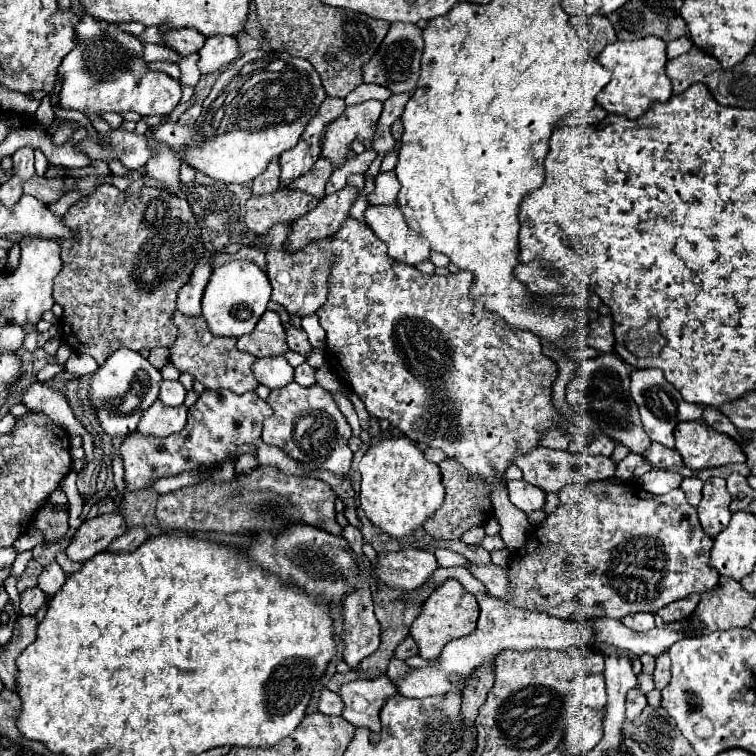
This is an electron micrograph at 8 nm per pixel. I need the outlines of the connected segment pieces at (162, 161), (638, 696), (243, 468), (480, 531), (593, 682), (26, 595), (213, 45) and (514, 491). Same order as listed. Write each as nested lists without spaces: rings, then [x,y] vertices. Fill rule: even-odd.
[[[158,147],[154,159],[146,163],[146,175],[158,183],[158,187],[178,195],[180,193],[180,163],[174,159],[174,151]]]
[[[638,689],[628,691],[628,695],[626,695],[626,717],[628,719],[636,719],[646,705],[648,705],[646,697]]]
[[[240,455],[240,457],[236,459],[236,473],[246,475],[246,473],[254,471],[256,465],[258,465],[258,461],[256,461],[254,455]]]
[[[476,525],[476,527],[470,527],[460,539],[462,539],[466,545],[478,545],[484,535],[486,535],[486,533],[484,533],[484,527],[482,527],[482,525]]]
[[[602,673],[586,677],[582,705],[588,709],[598,709],[598,711],[604,709],[604,705],[606,705],[606,681],[604,681]]]
[[[38,587],[26,589],[24,593],[20,593],[20,609],[22,609],[22,615],[36,615],[36,611],[46,605],[46,601],[48,601],[46,595]]]
[[[224,35],[208,37],[208,41],[198,53],[200,53],[198,69],[202,75],[216,73],[240,57],[238,41],[234,37],[224,37]]]
[[[524,479],[510,481],[508,483],[508,493],[510,493],[510,501],[522,511],[542,509],[542,505],[546,501],[546,493],[538,487],[534,487],[534,485],[530,485]]]

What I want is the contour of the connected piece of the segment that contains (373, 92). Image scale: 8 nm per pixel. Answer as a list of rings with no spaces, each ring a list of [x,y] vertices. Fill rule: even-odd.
[[[362,83],[358,85],[350,95],[346,96],[346,105],[355,105],[360,101],[368,101],[368,99],[378,99],[378,101],[386,101],[390,97],[390,91],[386,87],[380,87],[380,85],[368,85],[368,83]]]

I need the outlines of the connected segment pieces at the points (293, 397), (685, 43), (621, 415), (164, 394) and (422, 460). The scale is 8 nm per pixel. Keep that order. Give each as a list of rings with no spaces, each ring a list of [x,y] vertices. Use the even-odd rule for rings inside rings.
[[[292,381],[284,387],[272,389],[266,403],[274,409],[274,413],[264,421],[264,443],[282,449],[288,457],[298,461],[306,473],[324,469],[338,477],[346,477],[352,463],[352,451],[348,447],[352,429],[334,403],[330,391],[320,385],[302,387]]]
[[[688,35],[670,41],[670,43],[668,43],[668,59],[674,59],[674,57],[678,57],[678,55],[690,51],[690,47],[694,47],[694,43],[690,41]]]
[[[604,353],[604,355],[598,355],[596,359],[584,361],[578,367],[574,379],[566,387],[566,401],[570,403],[570,407],[574,411],[578,411],[578,413],[590,417],[594,423],[598,423],[600,429],[608,437],[626,445],[632,453],[644,455],[648,451],[648,447],[652,445],[652,441],[642,427],[638,405],[634,403],[634,399],[630,399],[628,383],[630,383],[630,367],[618,355]]]
[[[162,381],[160,383],[160,395],[158,399],[166,405],[166,407],[180,407],[184,403],[186,391],[178,381]]]
[[[404,435],[382,439],[360,459],[360,507],[366,517],[392,537],[406,537],[442,505],[444,485],[440,467],[424,457],[424,453]]]

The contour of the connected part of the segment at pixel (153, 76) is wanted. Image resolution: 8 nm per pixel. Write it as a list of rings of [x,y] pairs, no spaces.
[[[88,13],[80,15],[76,31],[76,47],[64,57],[58,67],[62,79],[60,101],[62,109],[76,109],[86,115],[104,111],[136,111],[146,115],[170,115],[180,103],[180,83],[162,71],[152,71],[144,61],[144,43],[122,31],[118,25],[98,21]]]

